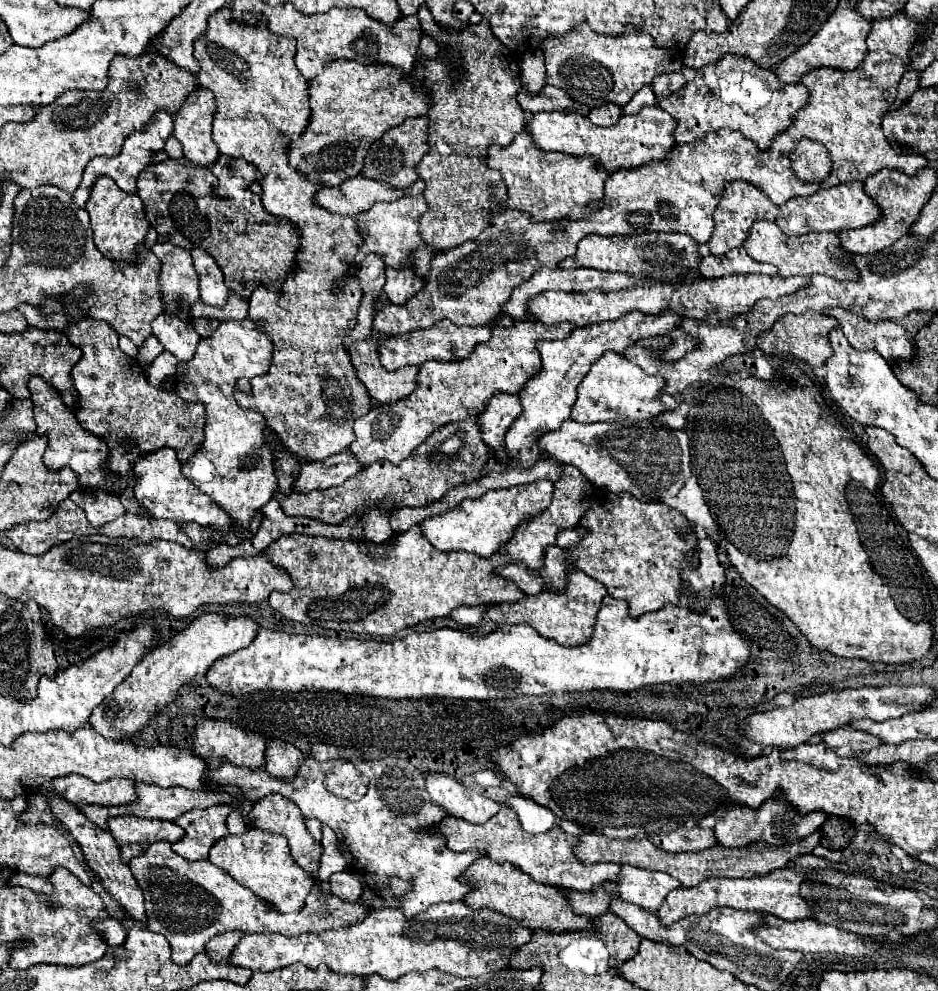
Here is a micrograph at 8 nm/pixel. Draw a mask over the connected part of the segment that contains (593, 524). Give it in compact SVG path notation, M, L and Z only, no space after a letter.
M606 493L604 497L600 497L598 501L592 503L592 507L582 517L580 525L588 527L584 541L580 541L574 551L562 551L556 545L552 545L546 551L546 565L544 565L542 573L530 573L524 565L506 565L506 567L498 569L498 573L508 579L512 577L512 581L516 581L518 587L526 595L536 595L544 587L564 589L566 587L566 563L572 561L586 575L600 581L608 589L608 595L614 595L616 599L626 601L630 607L630 617L638 617L642 613L662 609L666 603L678 605L678 599L682 597L682 589L684 589L684 579L680 577L680 573L682 573L682 569L696 569L696 565L698 565L698 555L694 553L694 551L698 551L698 539L686 517L682 517L676 509L672 509L664 503L644 503L644 501L638 501L636 497L632 497L630 493L616 493L616 495Z

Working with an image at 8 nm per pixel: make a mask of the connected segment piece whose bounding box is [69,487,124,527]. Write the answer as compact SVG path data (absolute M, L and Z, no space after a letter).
M82 487L72 492L69 498L86 511L88 521L96 527L104 525L106 521L112 521L114 517L124 513L120 497L112 495L112 493L104 493L100 489Z

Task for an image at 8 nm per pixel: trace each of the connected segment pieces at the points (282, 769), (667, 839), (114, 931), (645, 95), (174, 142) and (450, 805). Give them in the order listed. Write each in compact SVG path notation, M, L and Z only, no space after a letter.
M270 741L266 749L266 769L268 775L280 779L294 779L298 767L302 765L304 755L292 743L286 741Z
M680 827L672 833L652 835L650 839L666 851L704 851L718 843L714 831L702 827Z
M106 919L102 923L94 923L92 925L100 935L104 935L108 945L122 945L122 941L126 939L126 931L124 927L116 921L116 919Z
M650 85L642 87L642 89L628 101L628 105L622 107L622 113L632 115L632 113L638 113L638 111L640 111L642 107L646 107L646 105L656 105L656 95L654 95L654 91L652 91Z
M170 135L170 137L166 139L164 151L166 151L168 157L172 157L172 159L180 159L180 157L182 157L182 145L180 145L180 141L178 141L174 135Z
M428 773L426 791L432 803L444 807L450 815L460 817L470 823L484 823L498 813L498 803L464 787L460 781L446 773Z

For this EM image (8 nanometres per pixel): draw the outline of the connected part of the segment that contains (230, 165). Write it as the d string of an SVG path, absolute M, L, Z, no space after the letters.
M220 155L218 161L212 167L212 173L216 175L218 183L212 187L218 197L232 197L236 191L248 189L252 183L262 179L262 173L254 169L252 163L248 163L242 157L228 157Z

